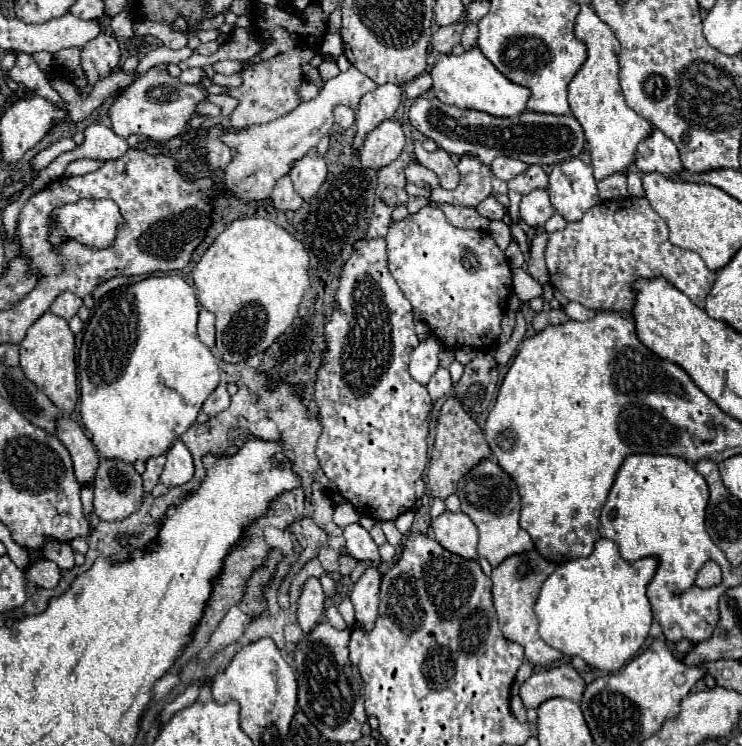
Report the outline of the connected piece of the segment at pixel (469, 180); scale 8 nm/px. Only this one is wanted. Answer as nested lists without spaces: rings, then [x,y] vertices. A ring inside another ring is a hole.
[[[463,156],[459,162],[461,182],[455,190],[437,190],[431,192],[431,196],[417,196],[407,202],[409,214],[419,212],[429,202],[447,202],[453,206],[477,206],[481,200],[485,200],[491,194],[491,170],[489,166],[481,164],[473,156]]]

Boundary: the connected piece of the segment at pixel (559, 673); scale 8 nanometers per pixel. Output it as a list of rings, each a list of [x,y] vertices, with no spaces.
[[[561,664],[549,670],[535,672],[519,690],[519,696],[525,704],[525,708],[537,708],[549,698],[567,698],[573,702],[579,702],[585,692],[585,680],[583,676],[571,666]]]

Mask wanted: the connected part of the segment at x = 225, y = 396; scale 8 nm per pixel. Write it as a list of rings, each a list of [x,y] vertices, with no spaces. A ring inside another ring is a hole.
[[[219,384],[217,390],[205,400],[203,404],[203,412],[209,416],[215,416],[219,412],[223,412],[229,406],[229,392],[225,388],[225,384]]]

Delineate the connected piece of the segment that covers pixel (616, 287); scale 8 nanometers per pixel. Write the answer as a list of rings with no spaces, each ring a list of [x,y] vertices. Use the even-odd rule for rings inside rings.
[[[625,198],[625,200],[605,200],[593,206],[581,222],[569,222],[565,230],[551,232],[545,248],[545,260],[551,276],[551,284],[573,302],[583,304],[591,310],[613,310],[613,312],[629,312],[635,292],[631,282],[635,278],[667,278],[675,288],[687,294],[695,306],[705,306],[705,296],[709,294],[717,274],[705,266],[699,254],[691,250],[677,248],[667,238],[665,220],[649,206],[647,198]]]

